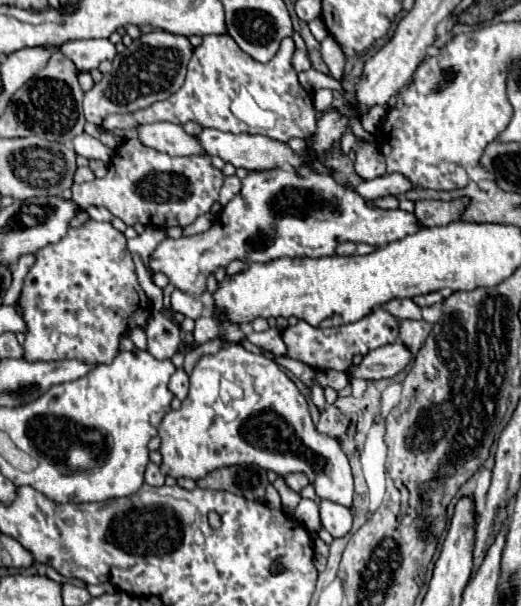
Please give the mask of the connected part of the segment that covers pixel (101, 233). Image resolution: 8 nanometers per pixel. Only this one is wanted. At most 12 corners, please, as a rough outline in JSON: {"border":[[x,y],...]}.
{"border":[[88,221],[36,251],[26,361],[112,363],[146,327],[126,237]]}

